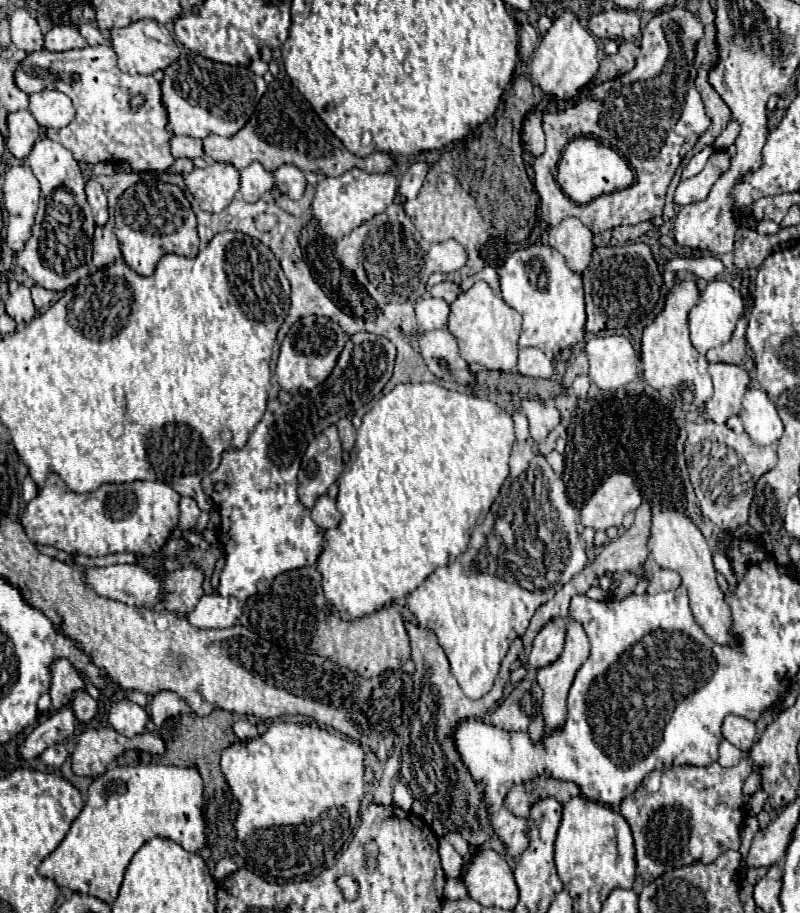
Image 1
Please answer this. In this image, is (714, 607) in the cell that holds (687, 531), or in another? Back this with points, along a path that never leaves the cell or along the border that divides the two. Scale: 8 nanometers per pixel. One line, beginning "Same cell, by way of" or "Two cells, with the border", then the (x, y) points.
Same cell, by way of (702, 594)

